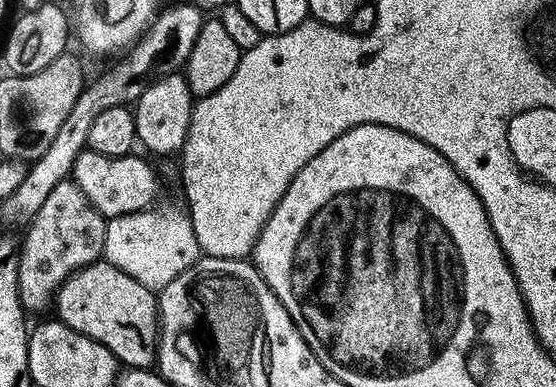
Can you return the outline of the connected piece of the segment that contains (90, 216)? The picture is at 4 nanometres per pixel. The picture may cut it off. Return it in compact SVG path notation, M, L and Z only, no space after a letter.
M73 180L57 183L45 198L41 209L29 219L31 225L17 249L19 259L19 298L24 310L43 309L52 304L64 279L78 269L92 265L104 256L107 221L85 199L85 193Z

